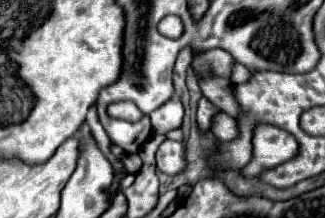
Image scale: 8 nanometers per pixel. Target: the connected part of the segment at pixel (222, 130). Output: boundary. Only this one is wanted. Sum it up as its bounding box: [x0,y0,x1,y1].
[211,112,237,142]

